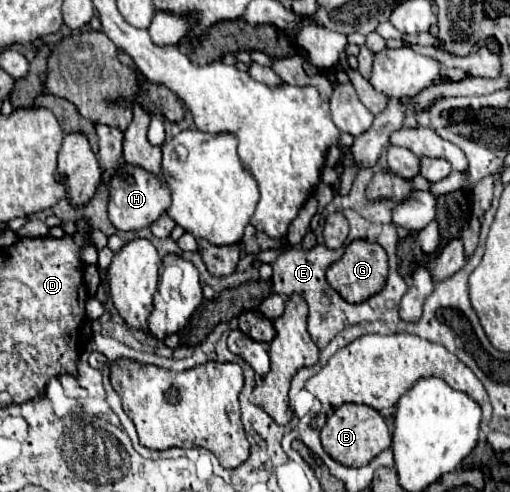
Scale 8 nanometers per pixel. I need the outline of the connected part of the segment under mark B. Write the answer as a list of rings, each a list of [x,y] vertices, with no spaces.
[[[345,404],[327,418],[321,430],[321,444],[335,462],[349,468],[359,468],[369,464],[377,454],[391,446],[391,432],[377,410],[363,404]]]

